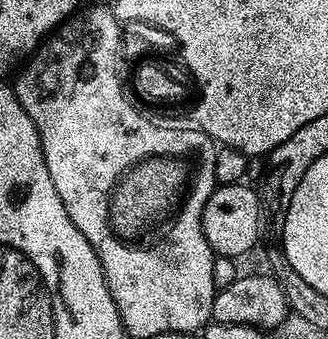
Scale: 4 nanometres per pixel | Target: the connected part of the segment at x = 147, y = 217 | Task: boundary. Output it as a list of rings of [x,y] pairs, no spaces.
[[[151,157],[147,160],[139,161],[133,169],[125,172],[116,184],[116,188],[111,193],[110,202],[110,224],[116,236],[120,239],[135,240],[139,234],[153,222],[161,219],[172,206],[178,201],[182,191],[188,185],[191,170],[187,168],[186,161],[177,161],[174,157]]]

